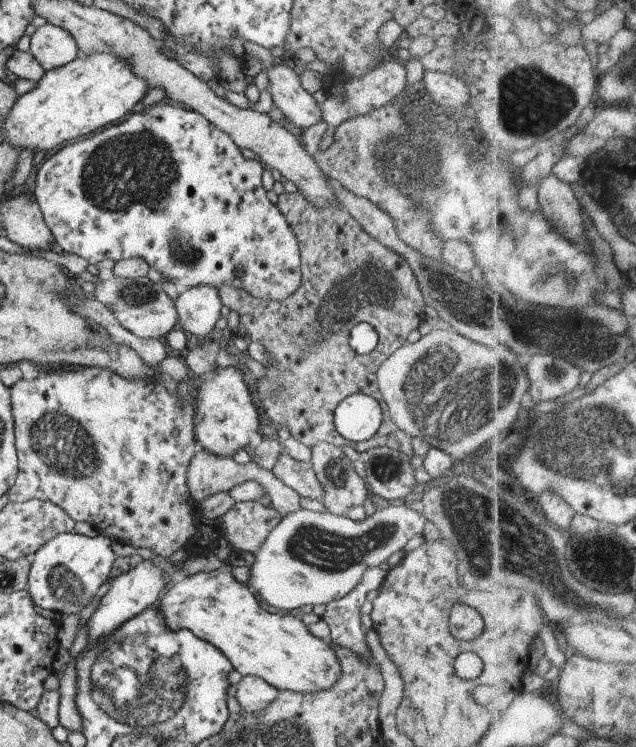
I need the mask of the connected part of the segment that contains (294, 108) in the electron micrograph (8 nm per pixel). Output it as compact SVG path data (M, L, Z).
M271 65L266 69L267 90L273 106L277 107L286 121L295 128L309 128L321 122L318 102L301 86L298 70L286 65Z

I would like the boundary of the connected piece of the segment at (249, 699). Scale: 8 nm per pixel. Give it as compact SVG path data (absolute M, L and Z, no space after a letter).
M241 676L235 685L235 700L243 711L251 715L269 706L275 700L277 691L261 678Z

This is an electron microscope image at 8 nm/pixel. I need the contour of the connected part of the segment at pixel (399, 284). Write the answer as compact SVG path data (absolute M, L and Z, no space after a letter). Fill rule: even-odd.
M299 191L291 193L291 196L278 195L277 208L282 212L283 218L287 221L292 231L297 228L303 232L303 242L298 246L307 246L305 250L315 250L315 260L323 254L333 256L333 262L299 262L300 274L297 290L285 300L272 301L263 298L253 298L247 294L242 287L233 288L230 283L226 283L219 288L222 305L229 308L231 312L237 312L239 322L245 332L253 342L259 342L267 354L268 366L265 366L265 376L257 379L255 388L261 406L263 406L263 416L267 416L269 421L269 432L273 434L275 428L286 427L290 437L295 438L305 446L312 447L317 442L328 442L337 447L349 446L358 453L365 452L370 448L387 447L405 456L413 456L411 448L411 437L395 426L385 402L379 394L379 388L375 383L375 373L379 365L388 357L399 350L400 346L406 343L405 338L411 330L417 329L419 323L426 319L424 314L424 302L417 288L417 280L407 266L407 262L391 252L389 248L383 247L371 238L359 223L342 207L338 205L323 206L315 208L311 202ZM359 323L370 324L378 334L377 344L369 354L355 354L348 346L347 335L352 326ZM353 393L371 396L381 408L381 423L377 432L363 442L351 442L344 439L333 426L332 414L335 407L343 398Z

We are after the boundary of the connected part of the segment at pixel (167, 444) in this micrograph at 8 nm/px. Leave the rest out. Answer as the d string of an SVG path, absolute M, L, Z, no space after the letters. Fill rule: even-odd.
M84 367L79 370L66 372L57 370L55 372L40 372L34 380L21 379L9 388L11 396L11 416L13 416L14 448L17 458L17 476L13 486L7 490L8 502L25 502L37 499L38 501L49 501L65 511L65 514L75 522L89 522L99 535L105 535L110 540L127 540L133 548L151 549L151 552L161 558L169 558L173 552L182 548L189 539L194 539L198 526L196 502L189 496L187 490L187 466L197 450L193 438L193 406L191 406L191 386L187 379L181 384L177 383L177 396L171 396L162 385L153 380L141 382L141 380L125 380L111 370L103 370L97 367Z

